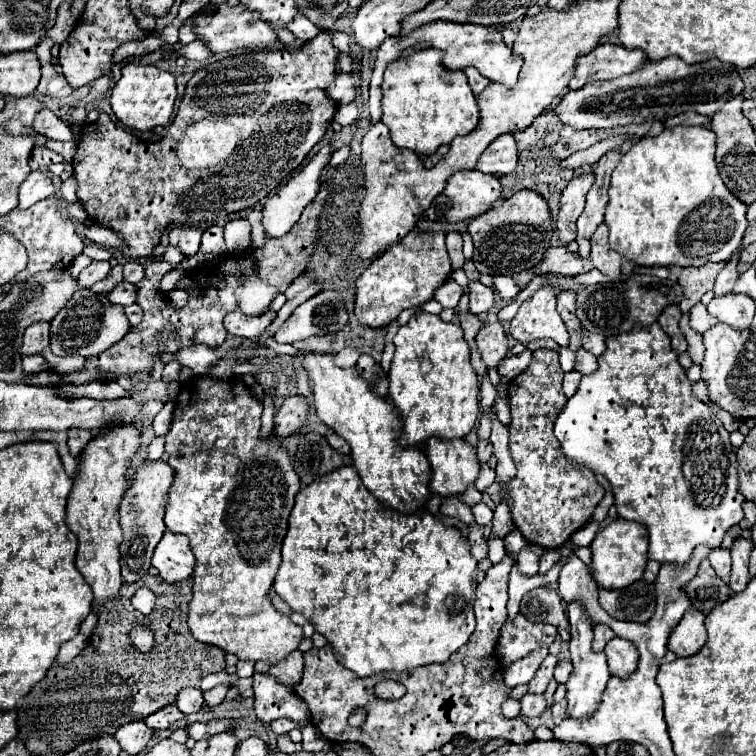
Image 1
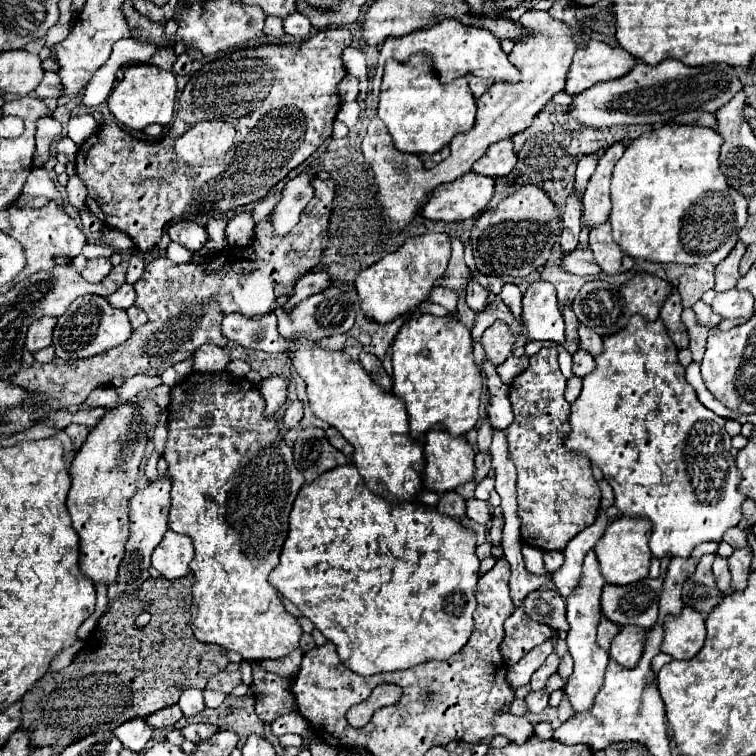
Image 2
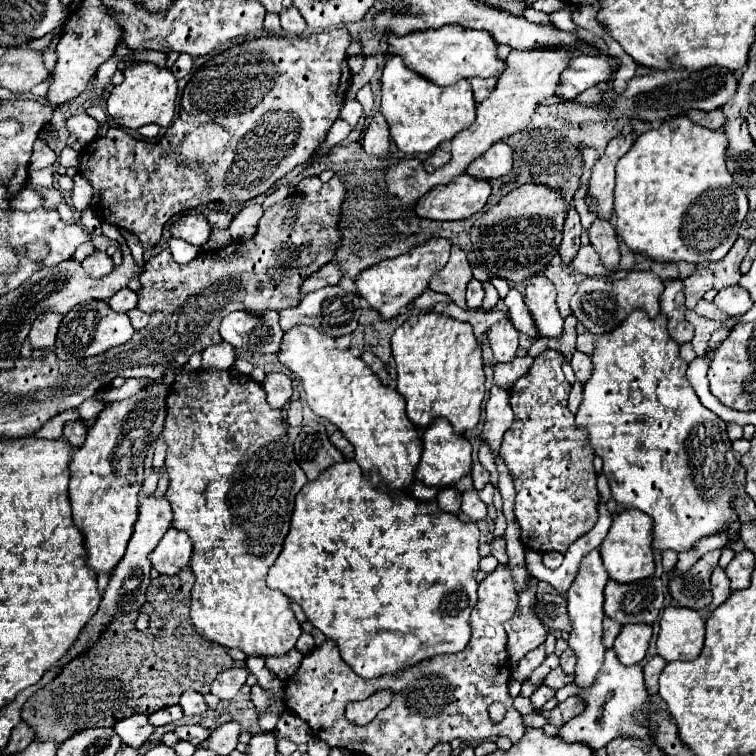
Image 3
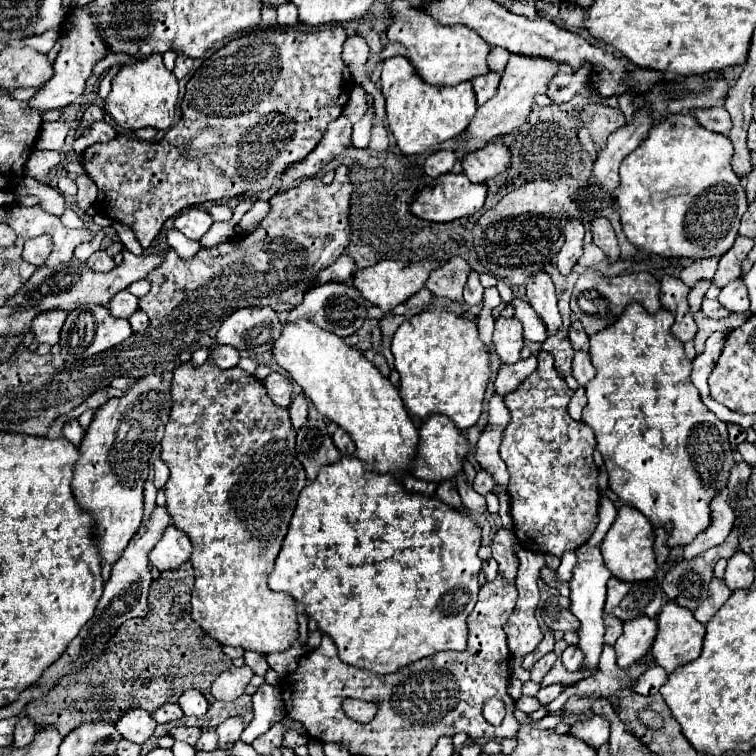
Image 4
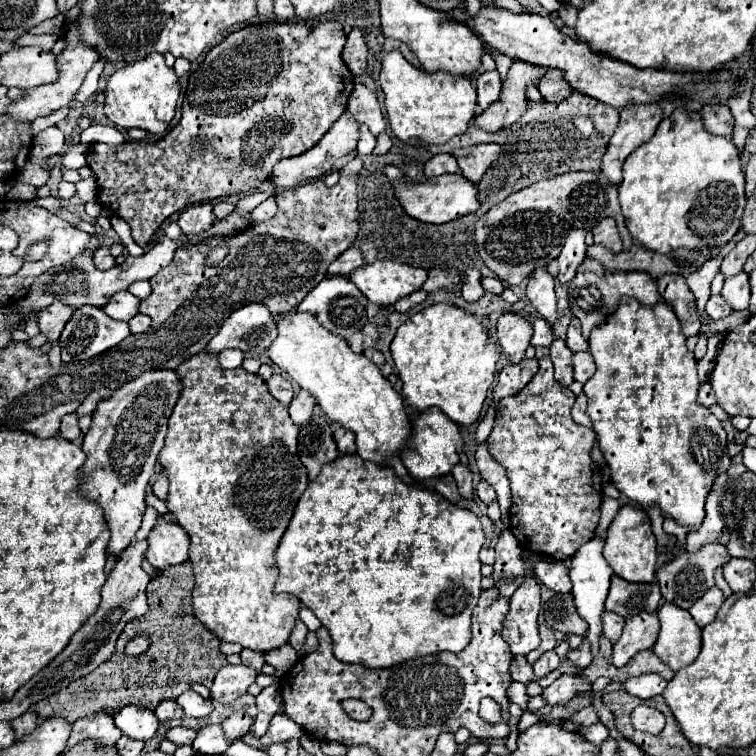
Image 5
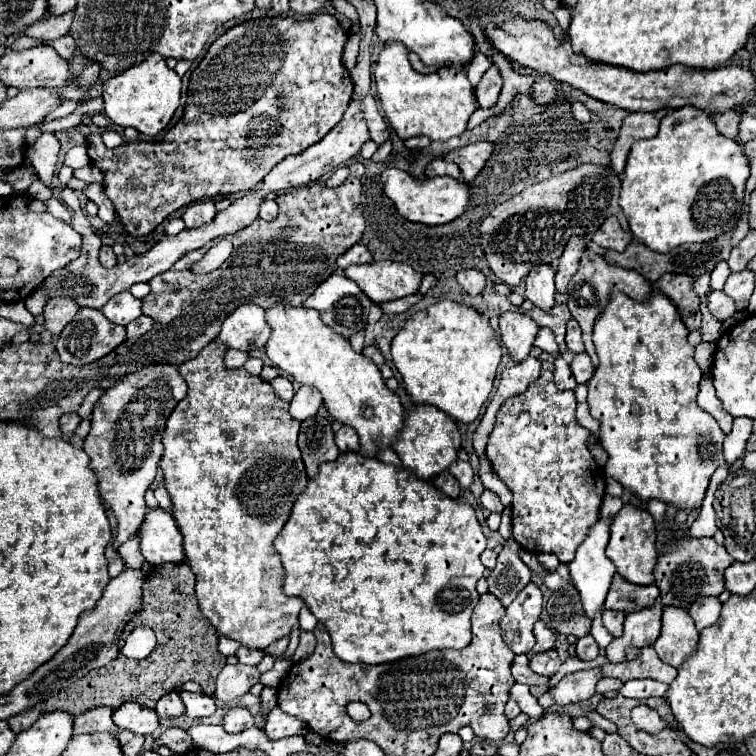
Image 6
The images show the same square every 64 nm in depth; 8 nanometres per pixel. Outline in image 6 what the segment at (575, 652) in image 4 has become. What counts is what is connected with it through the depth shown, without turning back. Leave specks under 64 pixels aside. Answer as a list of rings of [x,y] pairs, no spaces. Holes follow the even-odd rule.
[[[590,634],[578,640],[578,644],[576,644],[576,656],[578,656],[580,660],[590,662],[590,660],[594,660],[598,654],[600,654],[600,648],[598,648],[596,640],[594,640]]]

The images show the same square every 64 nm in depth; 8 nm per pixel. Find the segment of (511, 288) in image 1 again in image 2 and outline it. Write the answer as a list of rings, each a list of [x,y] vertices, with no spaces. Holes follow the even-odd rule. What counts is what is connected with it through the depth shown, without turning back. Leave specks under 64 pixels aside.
[[[506,282],[506,284],[502,286],[500,298],[502,298],[502,302],[510,308],[514,320],[518,320],[518,318],[520,318],[520,302],[522,302],[522,292],[520,292],[520,288],[518,288],[516,284],[512,284],[512,282]]]

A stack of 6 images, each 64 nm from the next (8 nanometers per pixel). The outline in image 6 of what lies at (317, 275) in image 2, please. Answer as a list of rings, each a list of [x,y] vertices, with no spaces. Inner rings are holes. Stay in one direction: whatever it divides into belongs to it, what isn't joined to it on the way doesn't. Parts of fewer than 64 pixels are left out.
[[[358,242],[350,250],[346,250],[344,256],[340,256],[340,260],[336,260],[336,270],[346,270],[350,264],[364,264],[364,262],[372,262],[372,256],[368,248]]]

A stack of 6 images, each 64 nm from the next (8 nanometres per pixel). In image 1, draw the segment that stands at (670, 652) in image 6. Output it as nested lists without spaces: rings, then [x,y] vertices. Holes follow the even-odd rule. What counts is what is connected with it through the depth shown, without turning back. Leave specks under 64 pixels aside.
[[[688,610],[668,638],[668,650],[676,656],[692,656],[706,644],[704,614],[700,610]]]

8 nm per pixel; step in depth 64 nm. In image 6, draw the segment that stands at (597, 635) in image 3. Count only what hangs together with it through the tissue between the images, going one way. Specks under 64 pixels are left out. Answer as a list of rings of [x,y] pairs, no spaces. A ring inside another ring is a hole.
[[[598,520],[596,526],[590,528],[590,534],[588,538],[578,546],[576,550],[576,558],[568,564],[570,568],[570,578],[580,594],[580,602],[582,602],[582,608],[584,608],[584,616],[588,616],[590,620],[594,620],[596,612],[604,606],[604,600],[606,600],[606,594],[610,590],[610,582],[612,582],[612,576],[616,572],[614,564],[606,558],[604,554],[604,548],[608,544],[608,538],[610,538],[610,520]]]

